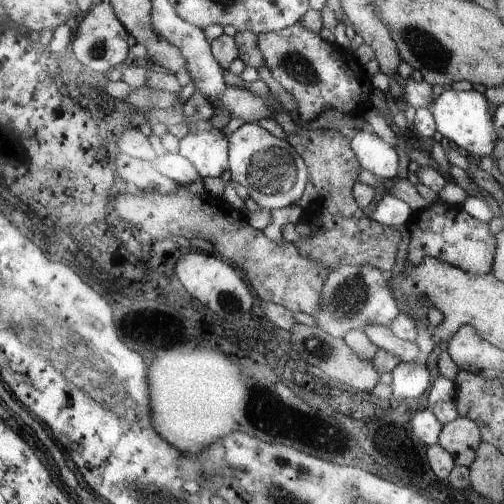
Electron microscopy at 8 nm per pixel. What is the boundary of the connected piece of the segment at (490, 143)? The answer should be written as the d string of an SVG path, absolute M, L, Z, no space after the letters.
M443 88L438 91L431 107L435 116L435 125L443 136L448 138L451 146L468 150L468 152L484 157L492 154L499 138L499 129L495 127L495 113L484 93L475 89L457 91L452 88Z

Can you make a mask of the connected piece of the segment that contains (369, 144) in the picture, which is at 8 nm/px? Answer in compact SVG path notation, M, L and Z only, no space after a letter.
M368 126L358 129L349 140L349 145L361 168L368 170L376 178L391 179L398 174L398 152Z

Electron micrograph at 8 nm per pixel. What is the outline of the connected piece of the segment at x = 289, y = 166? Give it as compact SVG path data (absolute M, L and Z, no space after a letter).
M244 123L229 137L230 171L234 181L226 183L226 196L230 198L234 192L234 184L248 189L250 198L261 208L271 211L288 204L298 202L304 194L304 186L308 182L308 168L300 153L286 142L286 138L278 140L270 132L254 123Z

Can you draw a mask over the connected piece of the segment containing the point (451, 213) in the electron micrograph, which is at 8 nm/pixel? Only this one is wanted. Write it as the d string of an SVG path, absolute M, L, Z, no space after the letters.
M437 198L421 211L414 211L405 225L410 234L407 262L405 262L406 269L410 264L414 267L419 265L423 258L428 256L472 274L482 276L492 273L498 241L490 232L488 223L470 216L463 205L451 205Z

